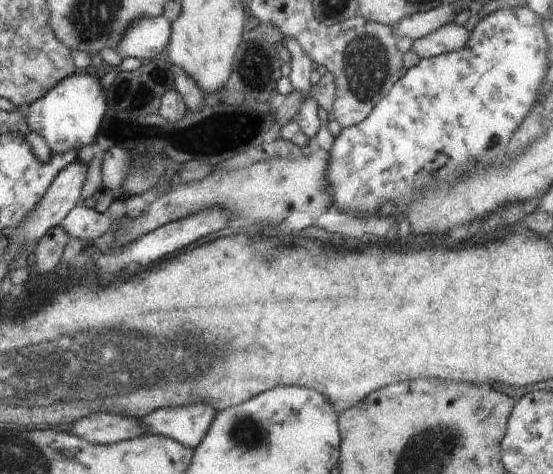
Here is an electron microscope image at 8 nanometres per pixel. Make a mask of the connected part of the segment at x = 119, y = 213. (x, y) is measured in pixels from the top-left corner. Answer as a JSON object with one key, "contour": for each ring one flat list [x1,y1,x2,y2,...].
{"contour":[[114,199,103,213,81,203,67,213,59,226,63,227,67,235,91,243,109,231,112,225,115,225,115,221,121,221,124,217,125,200]]}

